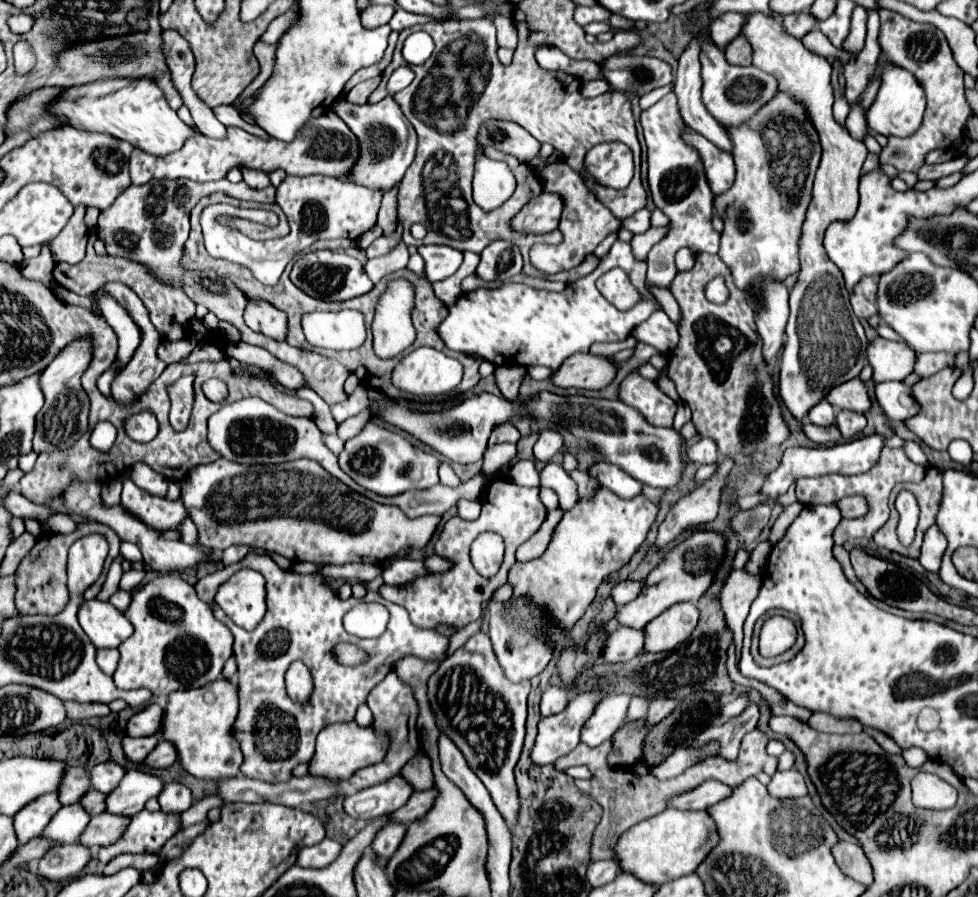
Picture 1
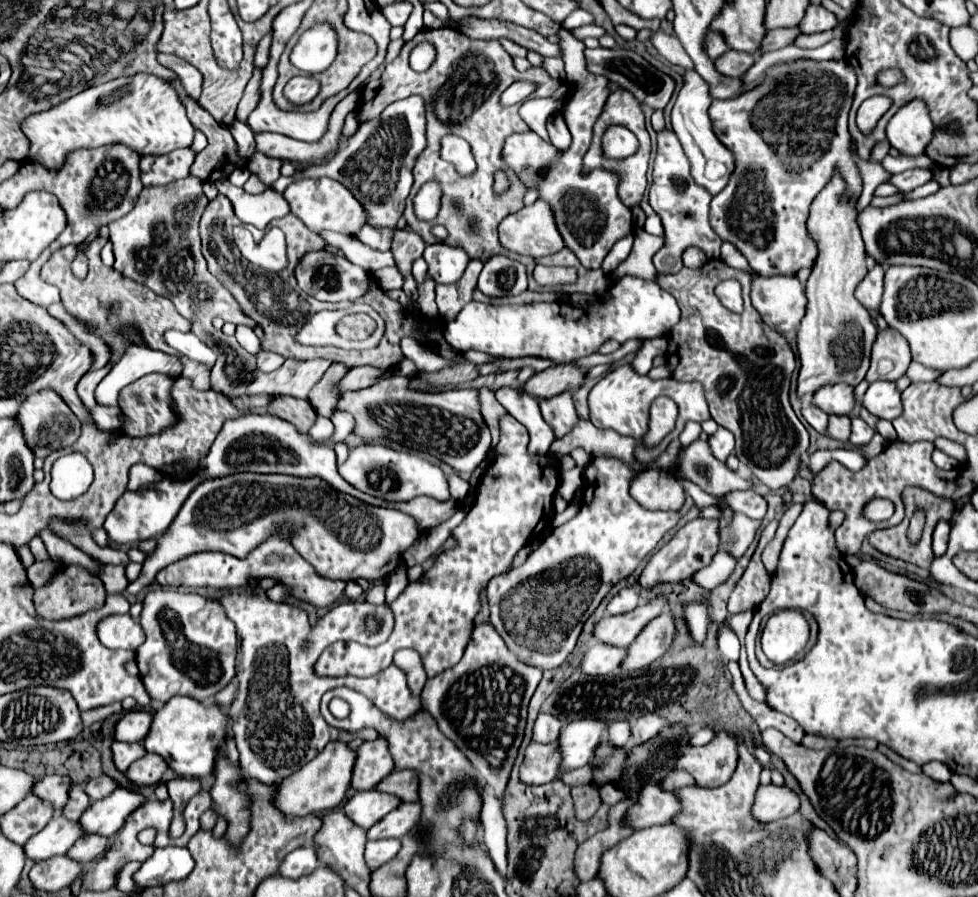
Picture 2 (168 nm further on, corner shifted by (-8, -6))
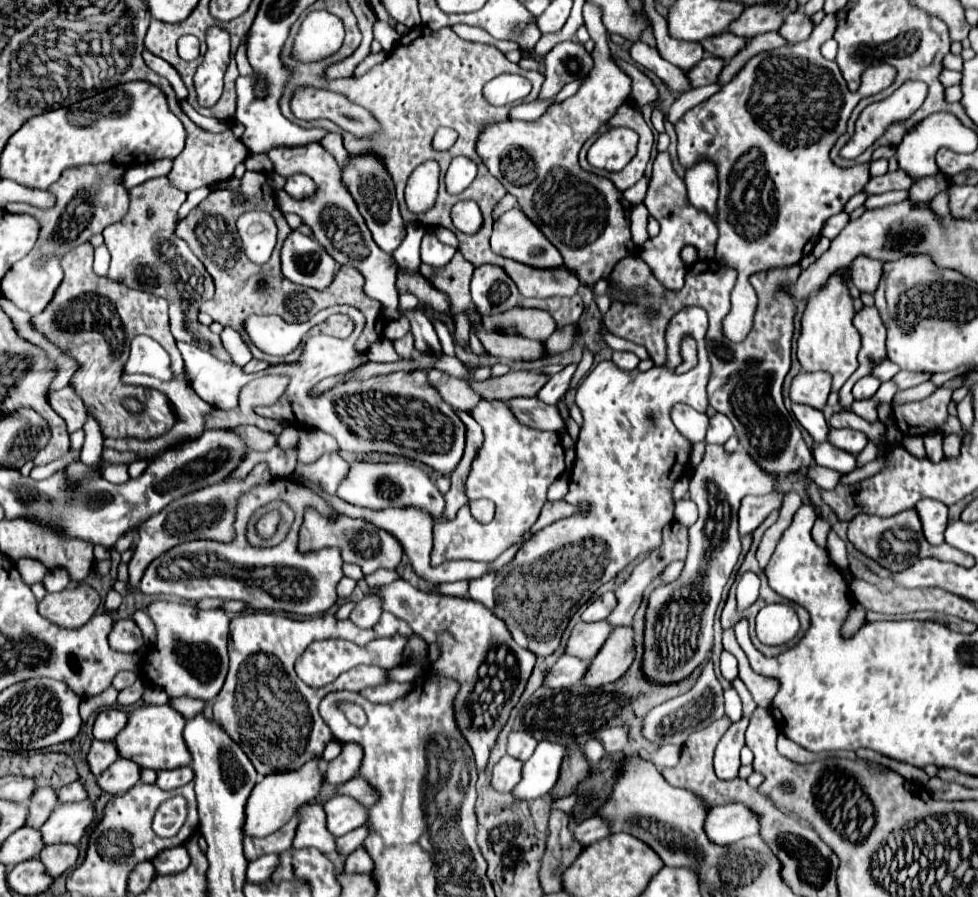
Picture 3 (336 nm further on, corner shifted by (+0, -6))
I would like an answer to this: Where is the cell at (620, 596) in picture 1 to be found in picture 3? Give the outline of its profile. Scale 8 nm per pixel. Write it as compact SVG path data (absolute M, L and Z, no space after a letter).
M605 592L601 598L597 598L593 604L587 606L587 610L583 612L583 620L585 622L597 622L597 620L605 620L617 606L617 596L613 592Z

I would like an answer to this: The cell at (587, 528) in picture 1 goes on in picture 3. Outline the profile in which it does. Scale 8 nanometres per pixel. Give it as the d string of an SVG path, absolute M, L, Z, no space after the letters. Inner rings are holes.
M697 306L685 308L685 310L681 310L679 314L675 314L675 316L671 318L669 326L667 326L667 366L663 366L663 368L653 366L653 368L647 370L647 372L639 372L639 370L625 372L625 370L617 368L613 362L599 362L599 364L581 380L581 384L579 384L579 388L577 388L577 400L575 400L575 402L577 402L577 406L579 406L579 410L581 410L581 414L583 414L583 428L581 428L581 432L579 432L579 450L577 450L577 458L575 458L575 464L573 464L573 474L571 474L571 480L569 480L569 492L567 492L565 500L567 500L567 502L573 502L575 506L587 502L587 504L589 504L589 510L587 510L587 512L575 512L575 514L569 516L569 518L563 518L563 520L557 520L557 522L545 526L545 528L543 528L541 532L537 532L529 542L525 542L525 546L517 552L517 556L511 560L511 566L517 568L517 604L503 604L503 602L507 602L507 600L509 600L511 596L515 596L515 594L499 594L499 590L511 590L511 588L495 588L495 592L491 592L489 588L483 588L483 590L481 590L481 588L475 588L475 586L473 586L473 590L469 590L469 596L471 596L473 600L477 600L477 602L483 602L493 614L497 614L497 616L507 624L513 640L515 640L521 648L533 652L535 656L543 656L543 658L545 658L545 656L551 656L551 654L559 648L561 636L563 636L563 632L565 632L571 616L593 596L593 592L595 592L599 586L603 586L603 584L607 584L609 580L613 580L629 562L633 562L633 560L635 560L637 556L641 556L641 554L647 554L647 552L655 550L655 548L661 544L661 530L663 530L669 522L673 522L675 502L669 498L669 486L673 486L673 482L679 480L679 476L683 474L685 466L689 464L691 446L689 446L689 442L685 442L685 438L679 434L679 430L677 430L675 424L671 422L671 408L673 408L675 404L683 402L683 404L687 404L687 406L691 406L691 408L695 408L695 410L707 410L707 392L705 392L705 386L707 386L707 378L709 378L709 358L707 358L707 350L705 350L705 330L707 330L707 314L705 314L705 310L701 310L701 308L697 308ZM687 336L691 336L691 338L697 342L697 366L691 368L691 370L685 372L685 374L675 374L673 368L683 362L683 358L681 358L681 342L683 342L683 338L687 338Z

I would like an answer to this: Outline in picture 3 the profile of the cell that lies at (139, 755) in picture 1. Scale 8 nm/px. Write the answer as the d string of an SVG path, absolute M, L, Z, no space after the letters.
M93 740L91 744L91 752L87 756L89 760L89 766L91 766L91 772L95 776L101 776L103 770L107 766L111 766L115 760L119 758L119 750L113 742L99 742L99 740Z

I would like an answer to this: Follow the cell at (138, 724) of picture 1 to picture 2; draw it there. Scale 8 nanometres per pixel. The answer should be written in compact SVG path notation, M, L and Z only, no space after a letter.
M145 710L125 712L115 724L115 740L119 742L143 742L149 732L151 716Z

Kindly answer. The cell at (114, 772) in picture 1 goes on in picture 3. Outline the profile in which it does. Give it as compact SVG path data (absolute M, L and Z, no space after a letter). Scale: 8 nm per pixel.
M77 780L77 782L71 782L71 784L63 786L63 788L59 790L59 798L61 798L61 802L81 802L81 800L87 798L87 790L85 790L85 786Z

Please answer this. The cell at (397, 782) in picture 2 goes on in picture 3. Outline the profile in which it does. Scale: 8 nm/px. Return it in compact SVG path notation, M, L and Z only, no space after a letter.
M359 776L349 780L349 782L345 782L343 786L339 786L337 794L349 794L349 796L357 798L365 806L373 806L379 800L379 796L377 796L379 792L365 778L359 778Z

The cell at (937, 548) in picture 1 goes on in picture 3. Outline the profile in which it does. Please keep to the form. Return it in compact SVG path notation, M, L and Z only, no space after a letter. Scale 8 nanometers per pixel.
M921 500L915 504L921 524L923 524L923 534L929 544L939 546L943 544L943 532L947 528L947 506L937 500Z

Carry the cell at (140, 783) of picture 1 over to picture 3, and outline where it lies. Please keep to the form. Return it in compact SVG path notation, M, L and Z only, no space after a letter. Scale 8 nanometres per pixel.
M91 800L83 802L67 802L53 810L49 822L45 822L39 830L45 838L45 844L79 844L85 836L85 830L95 822L95 804Z

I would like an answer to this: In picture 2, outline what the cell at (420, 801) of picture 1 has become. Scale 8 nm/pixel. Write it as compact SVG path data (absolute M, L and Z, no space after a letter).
M401 804L397 810L389 812L377 826L371 826L367 830L367 840L379 840L379 838L403 838L405 834L413 832L419 824L421 806L415 804Z

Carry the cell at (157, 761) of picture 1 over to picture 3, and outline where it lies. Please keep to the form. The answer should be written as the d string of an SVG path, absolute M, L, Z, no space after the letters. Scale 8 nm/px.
M119 758L99 778L99 786L109 794L123 794L141 780L141 766L133 760Z

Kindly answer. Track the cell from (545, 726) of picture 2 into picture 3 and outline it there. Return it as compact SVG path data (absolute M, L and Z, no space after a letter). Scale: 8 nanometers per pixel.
M511 732L509 734L509 744L507 744L507 754L519 760L529 760L533 750L537 748L537 740L529 732Z

